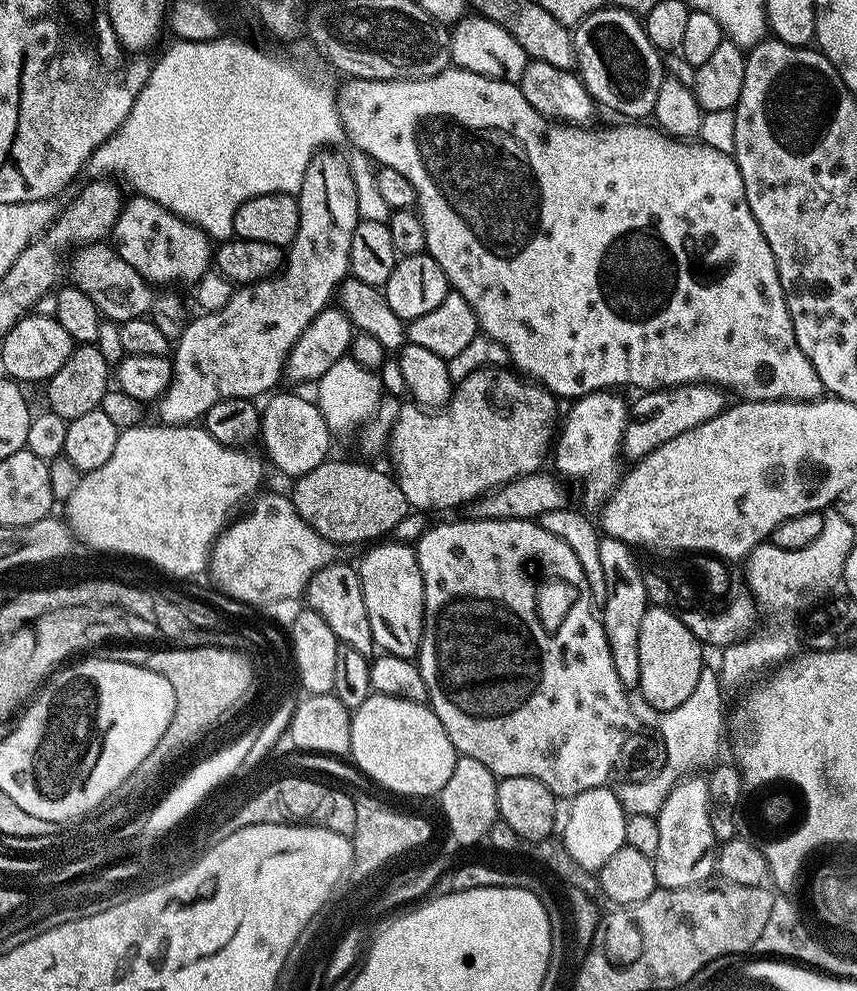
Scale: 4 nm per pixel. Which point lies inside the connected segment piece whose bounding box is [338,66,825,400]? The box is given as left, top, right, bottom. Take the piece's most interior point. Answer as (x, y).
(624, 257)

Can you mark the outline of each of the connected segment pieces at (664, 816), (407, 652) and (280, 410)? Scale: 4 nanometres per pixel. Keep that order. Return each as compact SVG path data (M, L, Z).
M692 774L677 782L670 790L666 802L662 806L658 822L658 854L654 857L652 865L656 871L656 883L662 888L684 888L688 884L697 883L696 867L700 859L714 848L714 837L712 835L712 808L708 805L708 781L700 774Z
M376 542L358 563L366 618L370 618L373 645L381 653L407 660L421 651L426 640L424 631L424 583L411 543Z
M294 392L288 394L271 395L269 402L263 405L261 411L260 440L263 440L267 459L289 478L304 476L314 469L315 466L323 464L329 457L330 432L327 422L323 418L317 403L306 402Z

